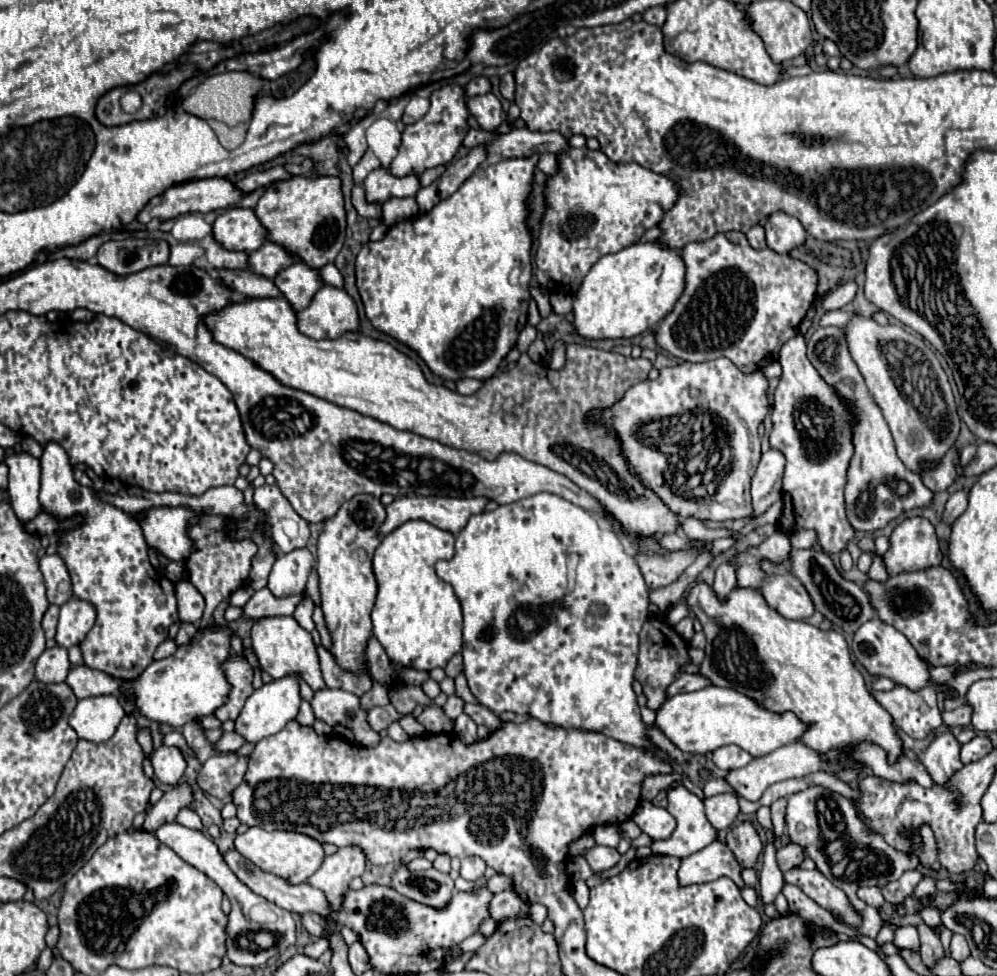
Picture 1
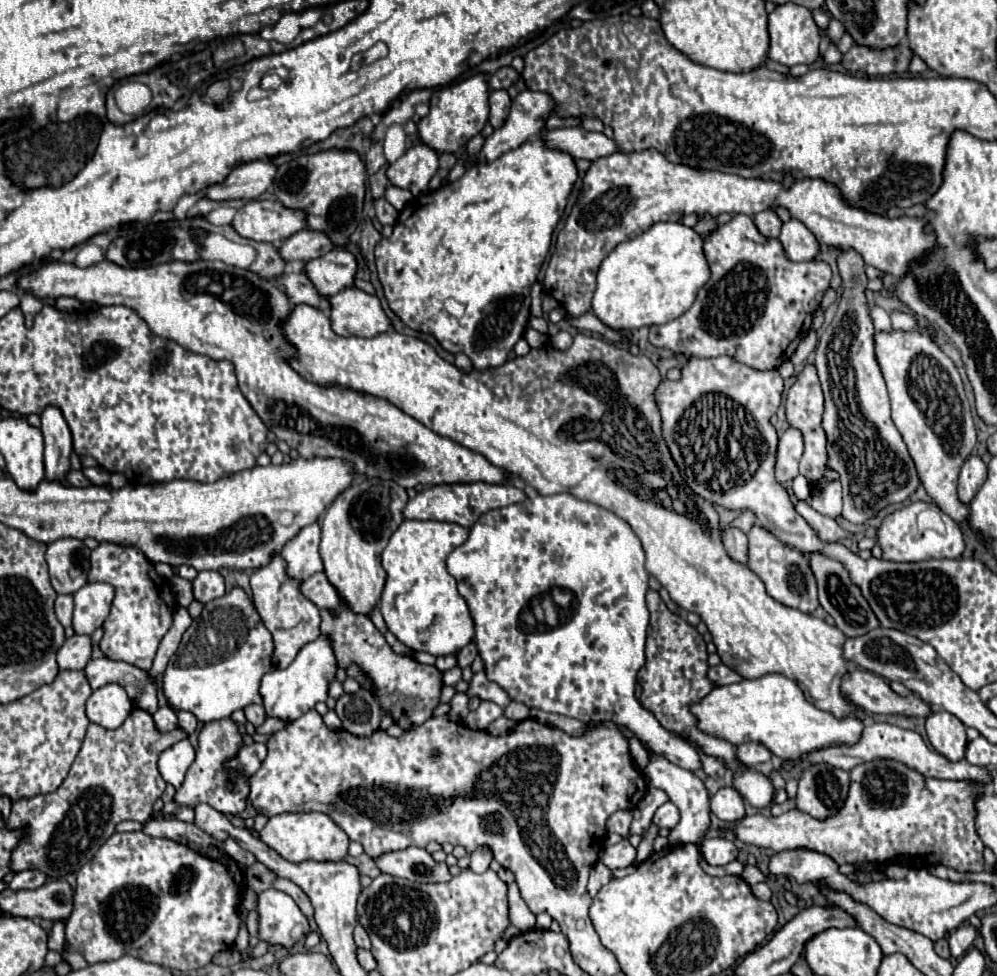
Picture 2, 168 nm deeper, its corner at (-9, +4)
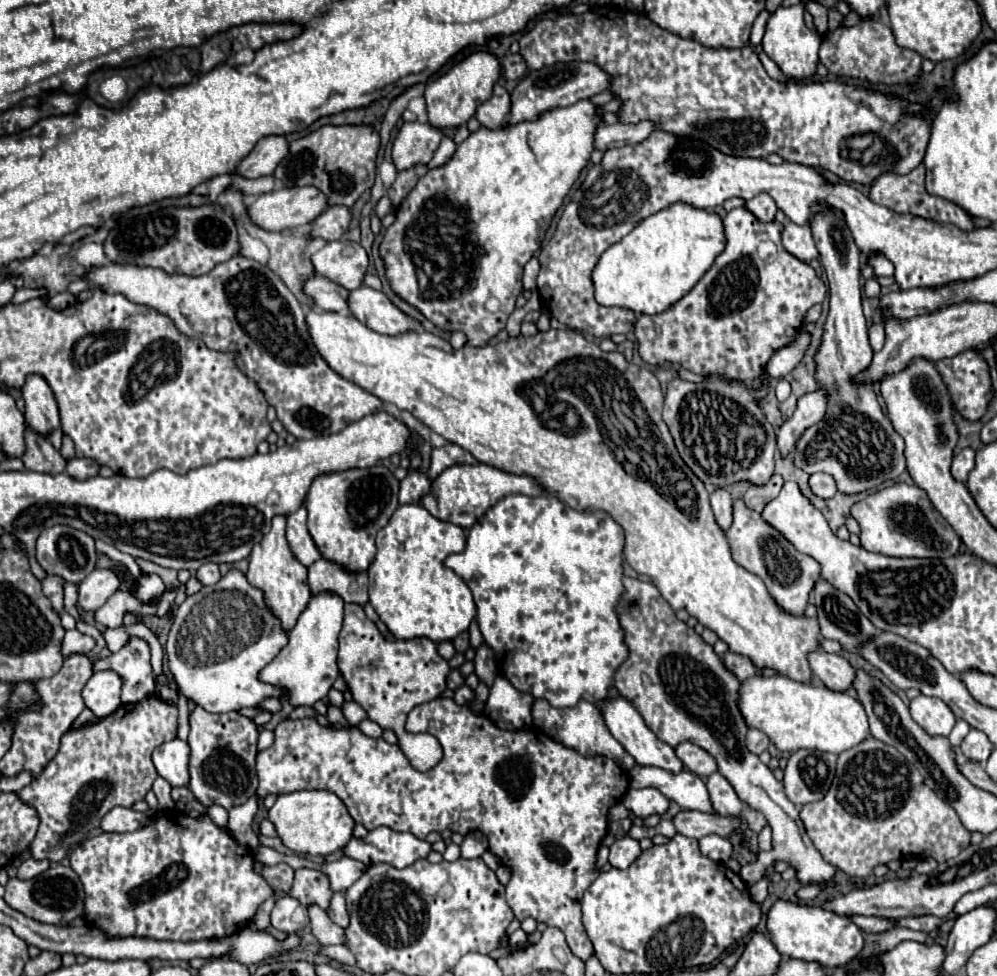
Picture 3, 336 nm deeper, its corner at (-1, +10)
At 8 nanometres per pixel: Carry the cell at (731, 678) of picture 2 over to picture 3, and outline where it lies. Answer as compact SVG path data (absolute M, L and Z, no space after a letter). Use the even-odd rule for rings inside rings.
M725 652L725 654L721 656L721 660L723 660L723 666L725 666L731 674L735 674L739 680L749 678L751 674L757 674L757 672L759 672L759 670L755 670L755 666L751 666L751 660L749 660L749 658L743 658L743 656L739 656L739 654Z

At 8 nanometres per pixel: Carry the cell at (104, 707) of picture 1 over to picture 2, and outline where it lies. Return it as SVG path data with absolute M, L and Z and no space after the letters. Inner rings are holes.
M105 684L87 700L87 718L103 728L119 728L131 712L131 700L119 684Z

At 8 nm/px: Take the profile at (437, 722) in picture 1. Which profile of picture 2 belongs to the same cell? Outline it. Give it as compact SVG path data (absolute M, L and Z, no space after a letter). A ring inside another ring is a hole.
M457 692L457 694L453 696L453 700L451 700L449 718L451 718L453 722L459 722L459 724L461 724L461 722L467 718L467 714L469 714L469 696Z

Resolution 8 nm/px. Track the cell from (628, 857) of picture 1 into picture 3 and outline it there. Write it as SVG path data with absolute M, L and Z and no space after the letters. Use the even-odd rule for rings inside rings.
M641 788L641 790L629 790L623 798L623 804L629 812L633 812L637 818L645 820L651 814L665 814L669 810L669 798L663 796L655 788Z

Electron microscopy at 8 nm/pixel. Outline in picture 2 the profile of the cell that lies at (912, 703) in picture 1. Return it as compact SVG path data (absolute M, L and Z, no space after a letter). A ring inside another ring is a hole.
M849 670L841 680L841 694L849 704L869 714L905 714L925 718L931 712L931 706L919 696L897 696L881 676L867 670Z

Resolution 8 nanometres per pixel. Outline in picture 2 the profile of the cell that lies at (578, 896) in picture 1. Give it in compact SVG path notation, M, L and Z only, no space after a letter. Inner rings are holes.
M597 862L597 864L593 866L593 870L591 870L591 878L589 878L589 886L587 886L589 894L595 896L595 894L599 892L599 888L605 886L611 878L613 878L613 872L611 872L603 862Z

